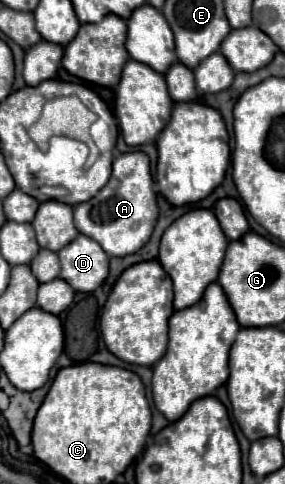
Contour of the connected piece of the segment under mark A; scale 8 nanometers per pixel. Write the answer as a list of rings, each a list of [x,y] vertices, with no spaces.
[[[142,151],[122,153],[112,163],[112,177],[106,187],[86,203],[74,207],[74,225],[82,235],[92,237],[110,257],[124,257],[144,247],[158,219],[156,193],[152,189],[150,159]]]

